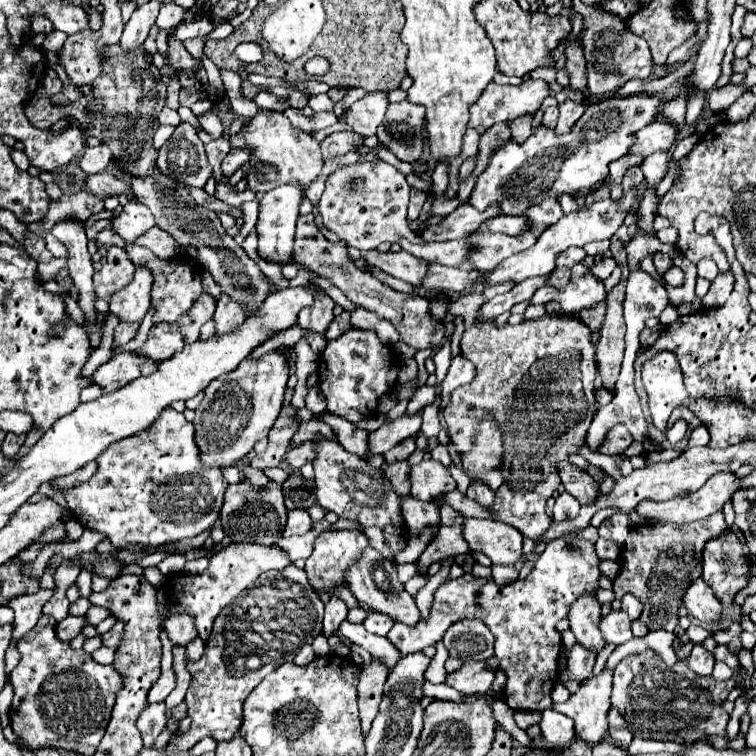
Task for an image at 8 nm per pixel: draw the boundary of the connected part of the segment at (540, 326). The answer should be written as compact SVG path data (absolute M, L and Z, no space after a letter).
M469 293L455 299L449 307L451 315L463 317L465 333L461 339L461 355L471 363L475 363L477 375L471 383L461 385L451 393L451 403L447 405L443 415L449 437L455 443L457 451L467 451L471 447L475 427L485 413L495 415L495 421L499 423L505 437L505 461L501 467L505 483L495 493L497 497L491 507L481 506L473 499L465 497L459 489L446 493L441 497L441 501L466 518L497 519L507 525L513 525L523 537L537 539L551 525L551 517L547 517L545 505L547 499L561 485L555 465L557 461L567 459L567 455L579 453L579 447L585 443L585 435L595 413L595 395L593 395L593 381L597 375L595 347L591 343L589 327L583 325L583 321L577 319L575 315L545 315L539 321L523 321L519 325L507 323L505 327L497 327L495 319L491 319L489 323L477 323L479 307L485 301L487 301L485 295Z

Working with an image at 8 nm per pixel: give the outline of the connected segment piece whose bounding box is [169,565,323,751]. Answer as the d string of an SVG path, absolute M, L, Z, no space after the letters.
M289 565L281 571L267 571L263 573L253 587L245 589L233 603L229 603L219 617L215 619L213 633L209 641L205 643L205 653L199 661L187 663L189 673L193 675L191 687L187 689L187 713L193 717L191 729L185 735L179 735L171 739L173 743L169 747L173 749L191 749L197 741L203 737L213 737L215 741L229 741L241 727L243 721L243 703L247 695L269 675L273 669L283 665L285 661L293 661L297 651L307 643L311 645L313 637L317 637L323 629L323 603L313 593L313 587L309 587L307 575L303 569Z

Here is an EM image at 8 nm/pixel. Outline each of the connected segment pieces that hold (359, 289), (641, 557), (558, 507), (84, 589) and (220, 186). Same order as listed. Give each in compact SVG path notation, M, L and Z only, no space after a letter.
M301 215L297 221L297 233L295 233L295 249L293 249L293 259L297 265L303 265L327 279L331 279L331 283L335 287L339 287L343 291L343 295L353 301L355 305L361 305L369 311L375 311L379 317L389 319L395 329L399 331L401 339L415 347L415 349L429 349L429 347L437 347L443 341L445 335L445 327L441 321L433 319L433 315L429 313L429 301L419 297L419 295L407 295L407 293L399 293L395 289L391 289L389 285L383 285L379 279L375 279L371 273L359 269L347 255L347 247L343 243L331 243L323 237L323 233L319 231L319 227L315 225L315 215Z
M713 513L707 519L677 525L677 523L645 523L629 531L625 547L621 547L621 569L613 581L615 598L633 593L643 603L641 619L651 629L673 629L679 623L681 597L687 591L687 583L701 577L701 551L709 539L715 539L725 529L723 513Z
M563 491L557 501L555 501L555 507L553 507L553 521L565 521L565 519L573 519L577 513L579 513L579 501L569 495L567 491Z
M85 569L81 571L81 575L79 575L79 579L77 579L77 585L79 585L79 589L81 589L81 597L87 597L87 595L91 593L91 577L93 577L91 571Z
M217 181L215 197L221 199L221 201L225 201L225 203L229 203L229 205L241 205L245 201L253 201L255 196L256 192L252 190L238 191L233 185L229 185L225 181Z

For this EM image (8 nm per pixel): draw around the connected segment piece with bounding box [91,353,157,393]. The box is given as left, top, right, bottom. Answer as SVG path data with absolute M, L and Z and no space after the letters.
M121 353L121 355L115 355L111 361L103 363L91 375L91 379L93 379L93 385L99 385L105 393L109 393L141 375L151 375L155 369L157 369L157 363L149 361L147 357L139 357L135 353Z

